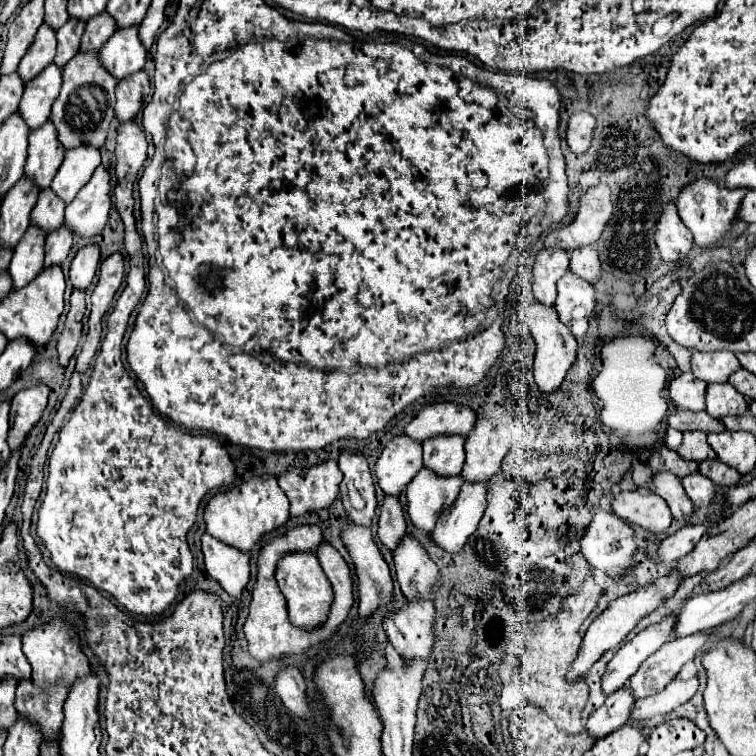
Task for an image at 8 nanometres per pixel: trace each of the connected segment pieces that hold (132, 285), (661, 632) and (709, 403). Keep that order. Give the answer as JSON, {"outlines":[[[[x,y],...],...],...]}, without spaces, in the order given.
{"outlines":[[[[136,121],[120,123],[116,141],[118,183],[114,187],[114,201],[126,227],[124,243],[130,255],[130,271],[126,277],[126,289],[118,297],[116,307],[106,321],[108,331],[96,355],[90,383],[80,403],[72,411],[68,423],[64,423],[64,427],[60,429],[58,443],[48,459],[50,471],[46,481],[46,499],[38,509],[38,535],[50,551],[54,565],[62,573],[82,577],[96,589],[110,593],[130,613],[150,617],[170,607],[170,603],[176,599],[180,581],[192,573],[192,553],[188,549],[186,533],[196,521],[196,511],[204,495],[234,481],[234,463],[228,451],[218,443],[218,439],[186,433],[158,415],[122,365],[120,345],[128,327],[128,317],[138,305],[146,287],[142,239],[136,231],[136,219],[132,215],[132,189],[138,171],[146,161],[148,141]]],[[[678,611],[668,615],[660,623],[644,629],[642,633],[638,633],[634,639],[630,639],[616,651],[616,655],[612,657],[612,661],[606,667],[606,673],[602,675],[602,693],[604,695],[610,695],[610,693],[622,689],[628,683],[628,679],[638,671],[642,661],[668,641],[668,637],[674,631],[676,615],[678,615]]],[[[710,383],[706,387],[706,413],[712,417],[742,415],[748,411],[748,401],[730,383]]]]}

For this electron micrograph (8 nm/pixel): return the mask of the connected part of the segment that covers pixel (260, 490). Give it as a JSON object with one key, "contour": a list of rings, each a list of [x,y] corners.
{"contour":[[[264,473],[260,477],[252,477],[248,481],[242,481],[240,485],[232,487],[226,493],[214,495],[204,507],[206,531],[212,537],[222,539],[224,543],[228,543],[228,545],[232,545],[236,549],[250,551],[266,531],[272,531],[272,529],[286,523],[286,519],[290,515],[288,507],[290,507],[288,497],[278,487],[276,477]]]}

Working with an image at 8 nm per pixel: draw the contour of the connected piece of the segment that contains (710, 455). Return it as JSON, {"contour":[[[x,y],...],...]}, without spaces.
{"contour":[[[700,431],[684,433],[682,445],[678,447],[678,453],[680,453],[684,459],[694,459],[694,461],[716,459],[714,449],[710,449],[710,445],[708,445],[708,441],[706,441],[706,433],[700,433]]]}

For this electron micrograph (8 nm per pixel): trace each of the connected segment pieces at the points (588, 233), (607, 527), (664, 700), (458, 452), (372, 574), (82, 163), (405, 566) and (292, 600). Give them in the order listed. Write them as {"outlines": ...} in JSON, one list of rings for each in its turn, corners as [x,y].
{"outlines":[[[[604,183],[592,185],[582,197],[576,217],[570,225],[554,229],[546,235],[546,249],[560,247],[564,251],[572,251],[582,245],[594,245],[608,219],[612,217],[612,205],[610,205],[610,189]]],[[[594,507],[594,511],[592,511],[592,523],[584,529],[584,535],[580,537],[580,545],[582,545],[582,553],[584,553],[586,561],[592,567],[598,567],[600,571],[604,571],[614,581],[622,581],[622,577],[628,571],[634,569],[636,543],[634,543],[634,531],[632,531],[632,527],[626,521],[622,521],[618,515],[606,511],[602,507]]],[[[692,677],[688,681],[674,679],[664,691],[652,695],[652,697],[646,697],[642,701],[636,701],[632,711],[630,711],[628,723],[644,723],[652,717],[670,713],[676,707],[680,707],[682,703],[690,701],[692,695],[696,693],[696,689],[698,689],[698,679],[696,677]]],[[[458,435],[424,441],[424,465],[438,475],[458,475],[464,465],[464,439]]],[[[350,519],[342,525],[342,543],[348,549],[348,555],[352,559],[352,563],[356,565],[356,579],[358,579],[358,599],[360,599],[360,607],[358,607],[358,615],[362,615],[364,619],[372,615],[372,611],[376,611],[380,605],[388,605],[392,601],[392,577],[390,577],[390,569],[388,563],[384,561],[380,549],[376,547],[374,535],[370,527],[364,525],[354,525]]],[[[80,145],[66,151],[66,157],[52,181],[54,193],[70,203],[76,193],[90,181],[94,169],[100,165],[100,151],[92,145]]],[[[404,533],[404,539],[394,549],[396,577],[400,581],[402,593],[408,599],[426,597],[434,601],[434,585],[438,585],[440,571],[430,559],[428,551],[418,543],[412,533]]],[[[286,553],[276,565],[276,581],[288,601],[290,621],[302,629],[314,629],[328,617],[332,605],[332,587],[314,553]]]]}

